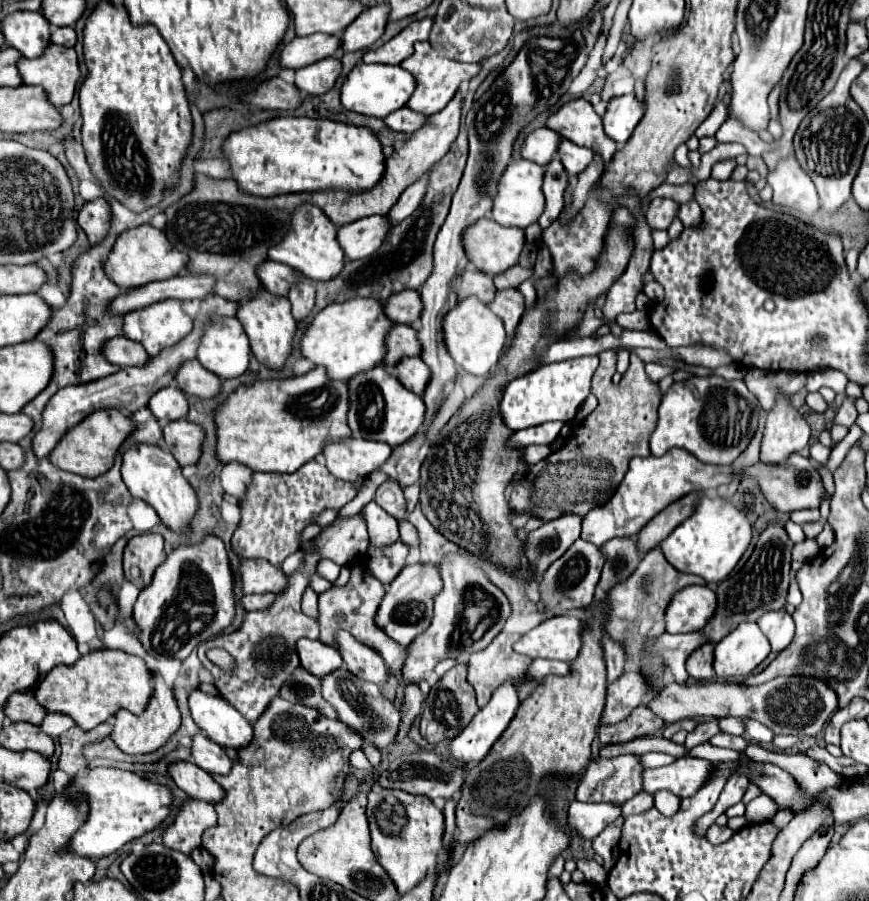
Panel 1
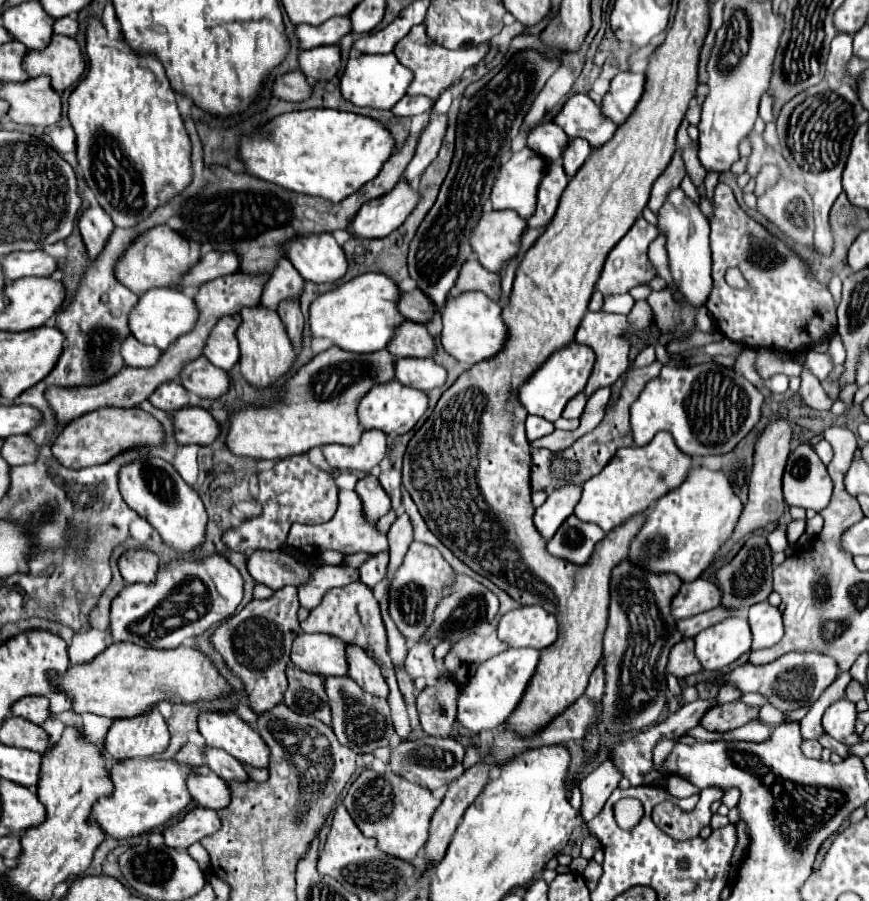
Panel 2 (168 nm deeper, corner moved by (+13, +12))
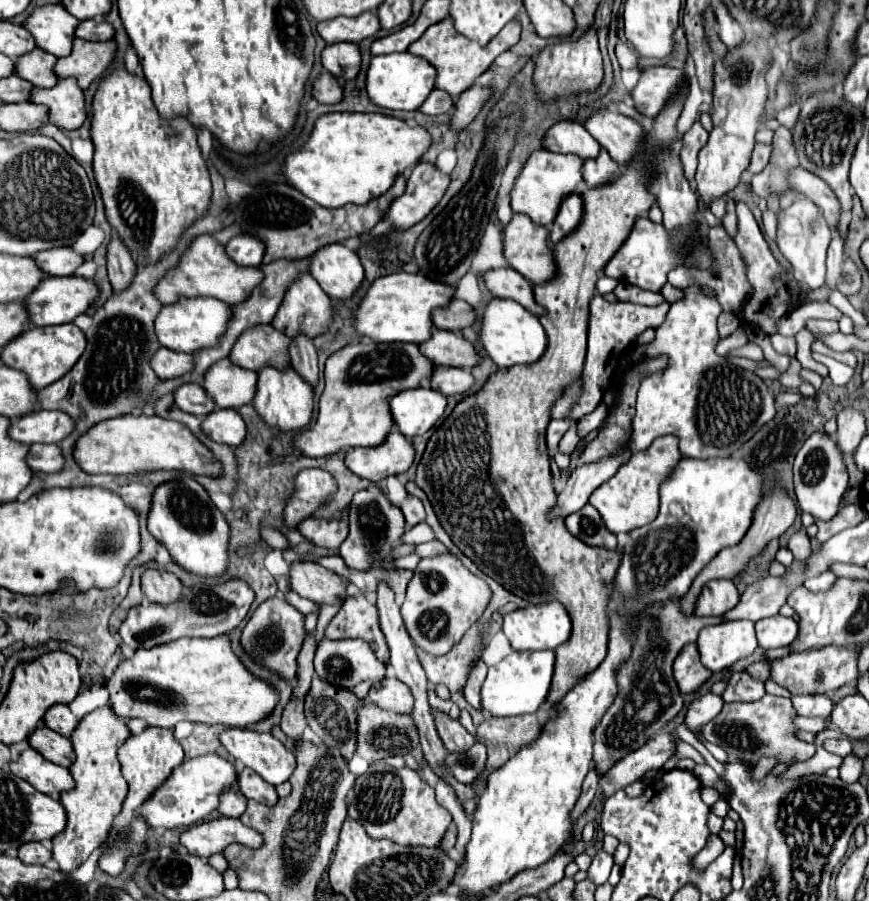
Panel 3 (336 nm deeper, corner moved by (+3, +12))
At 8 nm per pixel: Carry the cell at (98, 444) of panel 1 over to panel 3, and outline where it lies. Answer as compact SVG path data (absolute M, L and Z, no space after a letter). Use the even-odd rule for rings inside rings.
M118 415L100 421L80 435L72 457L76 457L76 463L92 475L126 475L156 469L180 469L194 475L220 475L220 465L212 453L190 433L186 425L172 419L162 419L158 415Z

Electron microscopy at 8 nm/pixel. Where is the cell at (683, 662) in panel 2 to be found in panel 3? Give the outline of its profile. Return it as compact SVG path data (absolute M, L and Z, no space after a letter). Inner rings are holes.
M696 643L684 645L684 649L678 653L674 661L674 677L682 693L694 693L712 673L700 665L700 653L696 649Z

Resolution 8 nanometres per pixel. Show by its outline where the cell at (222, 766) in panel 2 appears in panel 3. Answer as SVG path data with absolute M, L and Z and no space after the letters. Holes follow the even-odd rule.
M244 767L238 771L238 777L236 777L236 783L240 787L240 791L248 797L248 799L254 799L254 801L260 801L260 803L266 803L266 805L274 805L278 801L278 793L272 785L268 785L260 775L256 775L252 769Z

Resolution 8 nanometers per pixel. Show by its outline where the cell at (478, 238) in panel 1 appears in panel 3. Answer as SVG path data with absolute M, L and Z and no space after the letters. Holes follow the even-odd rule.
M514 213L514 217L510 219L510 223L504 227L504 233L502 233L502 253L504 253L504 259L506 263L518 271L520 275L524 275L528 281L532 283L544 283L548 281L550 277L554 277L554 259L552 259L552 251L548 251L548 229L546 227L540 227L540 225L534 225L534 221L524 215L524 213Z

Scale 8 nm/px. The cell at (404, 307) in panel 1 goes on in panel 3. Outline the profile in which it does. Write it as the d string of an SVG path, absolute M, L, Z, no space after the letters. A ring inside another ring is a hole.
M452 299L448 307L440 307L432 311L432 323L438 329L446 329L446 331L462 331L464 327L474 323L474 311L472 307L462 301L462 299Z

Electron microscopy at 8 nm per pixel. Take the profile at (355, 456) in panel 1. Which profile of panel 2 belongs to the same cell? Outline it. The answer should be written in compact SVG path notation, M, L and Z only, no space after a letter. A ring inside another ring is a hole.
M378 429L364 431L362 439L354 447L326 445L322 447L324 457L334 469L350 469L360 473L370 473L388 455L388 437Z

